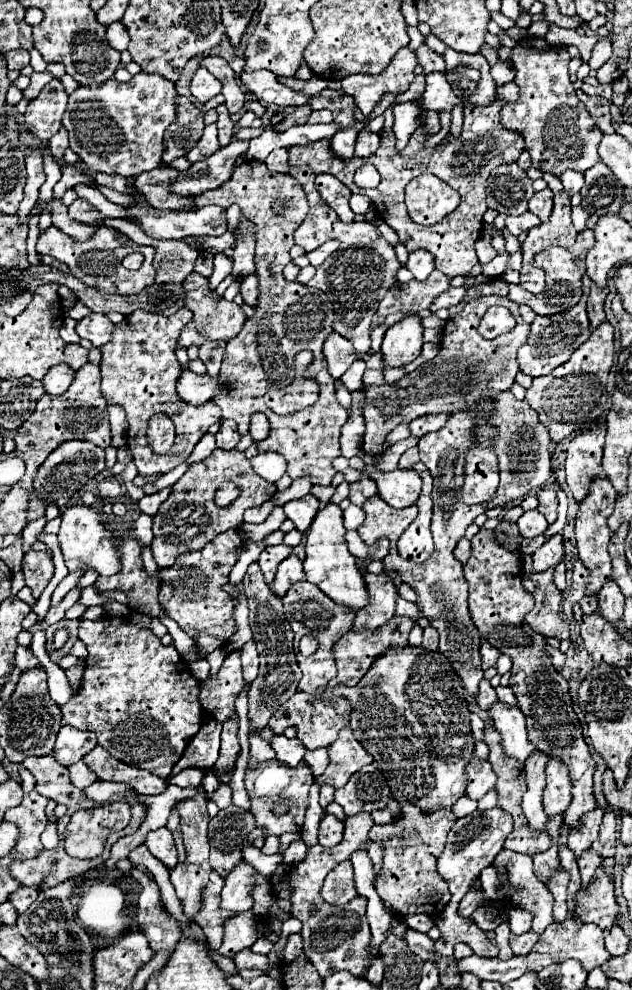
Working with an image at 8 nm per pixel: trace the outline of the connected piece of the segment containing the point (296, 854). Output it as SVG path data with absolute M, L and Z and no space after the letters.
M294 841L294 843L290 843L290 847L282 853L282 857L284 857L284 863L286 863L286 865L294 867L294 865L302 863L302 859L306 857L306 853L308 853L308 847L304 845L304 841Z

